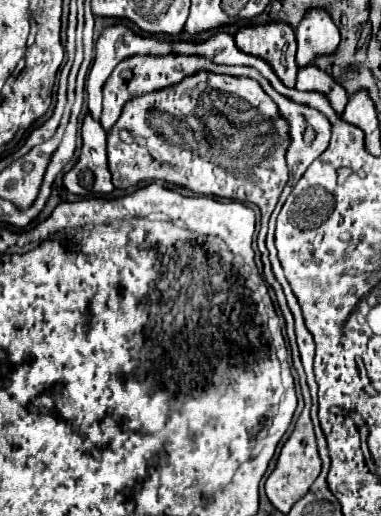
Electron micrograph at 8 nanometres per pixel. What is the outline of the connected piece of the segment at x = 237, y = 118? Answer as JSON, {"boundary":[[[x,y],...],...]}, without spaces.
{"boundary":[[[198,72],[184,78],[180,84],[132,98],[124,106],[118,122],[120,130],[114,126],[108,136],[108,166],[112,172],[112,184],[116,188],[126,190],[140,182],[166,180],[186,186],[194,194],[252,202],[260,208],[262,228],[266,230],[268,218],[288,182],[284,154],[290,144],[290,134],[286,120],[278,114],[276,104],[256,80]]]}

